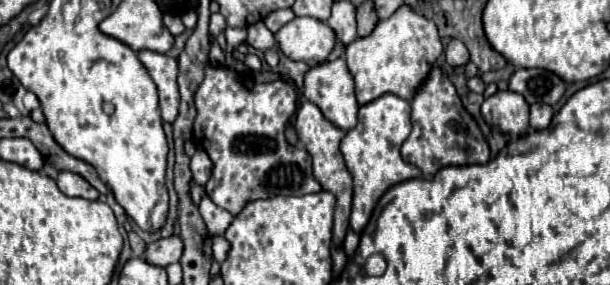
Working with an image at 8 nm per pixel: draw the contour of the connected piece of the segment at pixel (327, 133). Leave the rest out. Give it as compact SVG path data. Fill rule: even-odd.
M305 101L299 105L295 116L295 129L299 139L299 145L307 149L307 153L313 159L313 175L315 179L321 183L321 187L335 196L337 205L334 211L333 223L333 243L337 247L341 247L343 239L345 239L345 231L349 227L349 217L351 217L351 203L353 203L353 181L351 175L345 167L343 155L339 151L339 143L345 137L345 131L335 127L331 121L327 121L323 117L323 113L319 111L319 107L315 107L313 103Z

